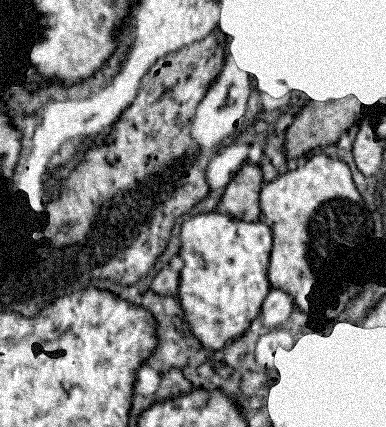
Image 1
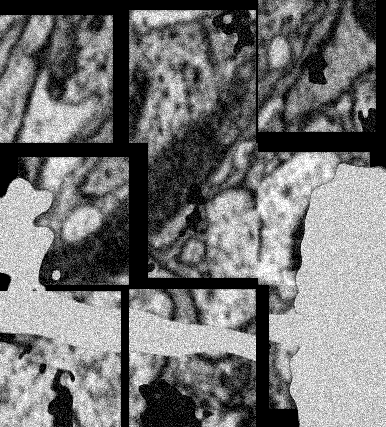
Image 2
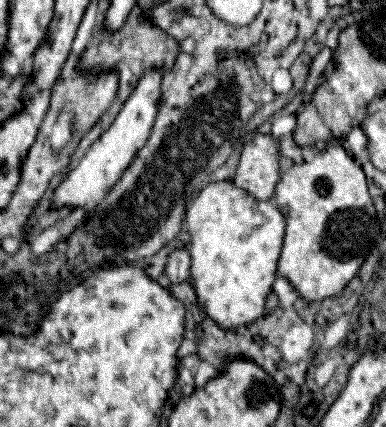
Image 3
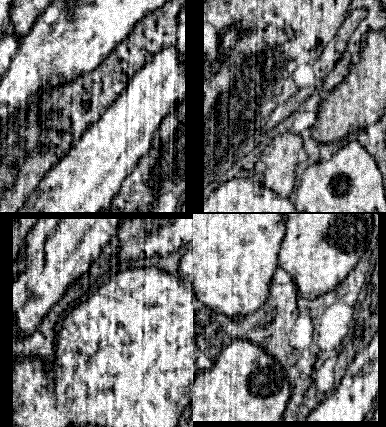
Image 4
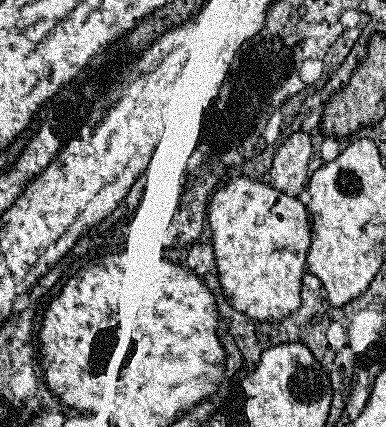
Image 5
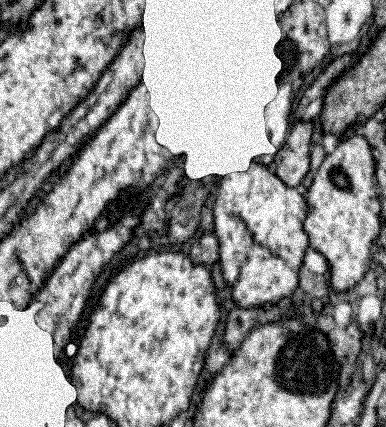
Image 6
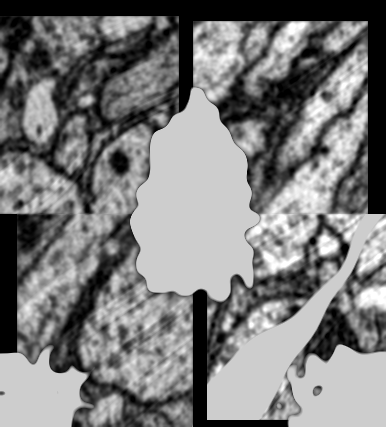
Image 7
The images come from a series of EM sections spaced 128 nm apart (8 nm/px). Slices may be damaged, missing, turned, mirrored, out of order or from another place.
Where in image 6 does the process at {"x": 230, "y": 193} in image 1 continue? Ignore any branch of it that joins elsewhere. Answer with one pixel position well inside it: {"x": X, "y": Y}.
{"x": 292, "y": 164}

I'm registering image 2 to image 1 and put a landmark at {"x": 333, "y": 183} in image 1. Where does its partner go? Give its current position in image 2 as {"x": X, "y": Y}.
{"x": 316, "y": 180}

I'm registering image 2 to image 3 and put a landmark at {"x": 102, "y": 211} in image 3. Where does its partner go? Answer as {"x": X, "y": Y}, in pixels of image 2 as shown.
{"x": 122, "y": 211}

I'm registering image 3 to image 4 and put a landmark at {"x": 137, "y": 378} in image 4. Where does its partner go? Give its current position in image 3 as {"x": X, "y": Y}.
{"x": 127, "y": 377}

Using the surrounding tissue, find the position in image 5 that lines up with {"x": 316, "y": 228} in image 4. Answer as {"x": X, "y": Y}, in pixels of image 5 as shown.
{"x": 334, "y": 237}

